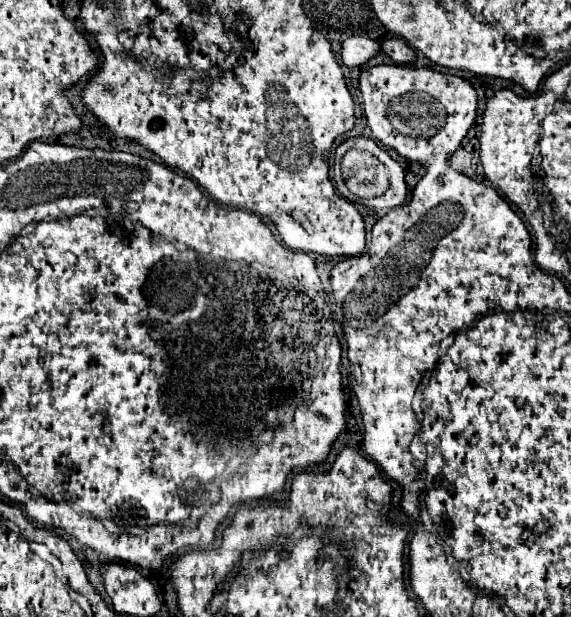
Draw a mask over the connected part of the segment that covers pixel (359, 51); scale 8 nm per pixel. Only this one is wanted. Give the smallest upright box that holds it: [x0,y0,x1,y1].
[340,36,380,66]

